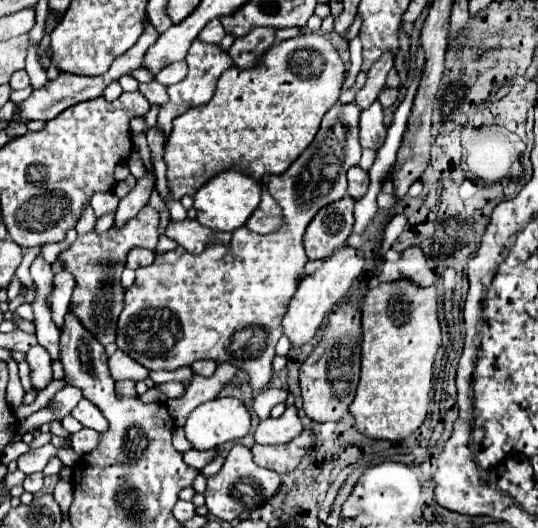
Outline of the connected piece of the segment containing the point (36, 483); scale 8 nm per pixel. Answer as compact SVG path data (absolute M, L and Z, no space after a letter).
M36 472L36 474L30 474L30 476L26 476L26 480L24 480L24 490L26 492L30 492L30 494L36 494L36 492L40 492L42 490L42 480L44 480L44 474L42 472Z

